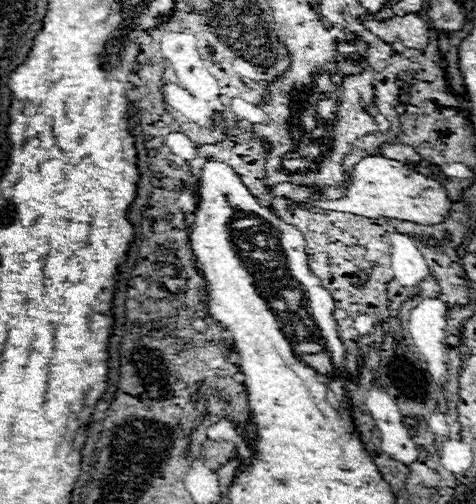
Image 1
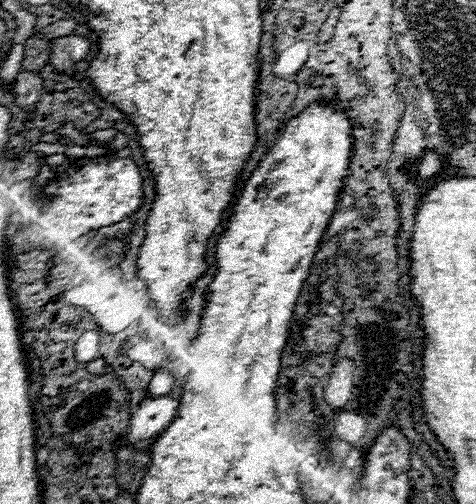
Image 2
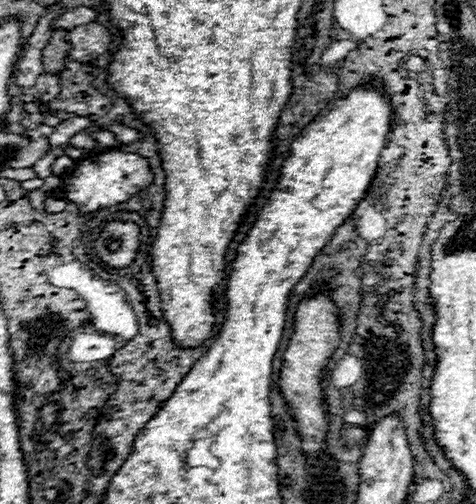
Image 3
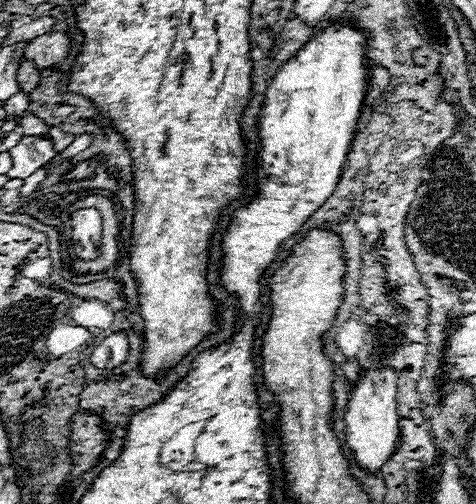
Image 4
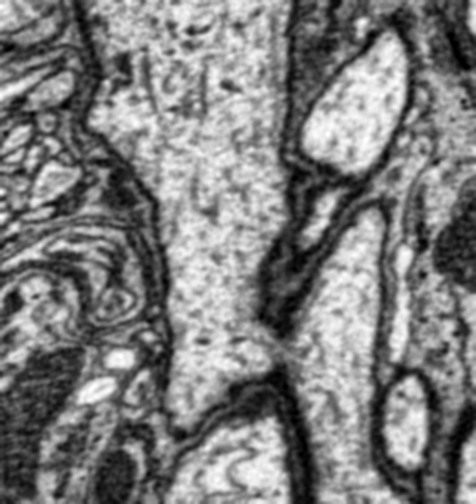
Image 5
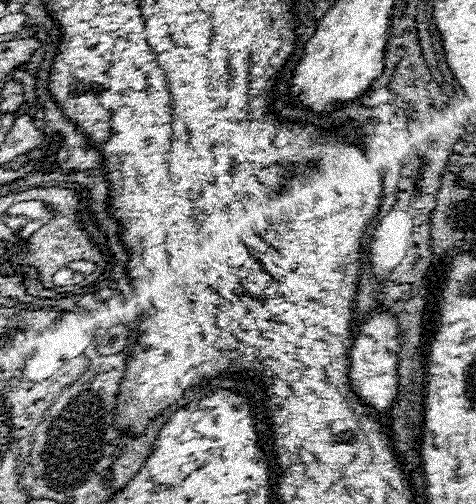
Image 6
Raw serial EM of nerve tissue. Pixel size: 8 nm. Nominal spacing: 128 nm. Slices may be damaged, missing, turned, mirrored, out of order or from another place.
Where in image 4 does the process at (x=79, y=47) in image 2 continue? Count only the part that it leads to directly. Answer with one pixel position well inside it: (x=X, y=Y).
(x=54, y=47)

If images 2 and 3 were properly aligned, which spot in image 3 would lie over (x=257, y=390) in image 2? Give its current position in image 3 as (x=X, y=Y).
(x=254, y=395)

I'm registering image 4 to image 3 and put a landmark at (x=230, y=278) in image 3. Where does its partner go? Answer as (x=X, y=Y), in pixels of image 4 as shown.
(x=206, y=270)

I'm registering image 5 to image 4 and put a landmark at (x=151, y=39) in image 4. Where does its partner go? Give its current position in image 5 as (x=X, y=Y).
(x=165, y=79)

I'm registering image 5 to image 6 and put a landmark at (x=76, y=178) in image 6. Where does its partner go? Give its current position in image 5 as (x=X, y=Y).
(x=111, y=214)

